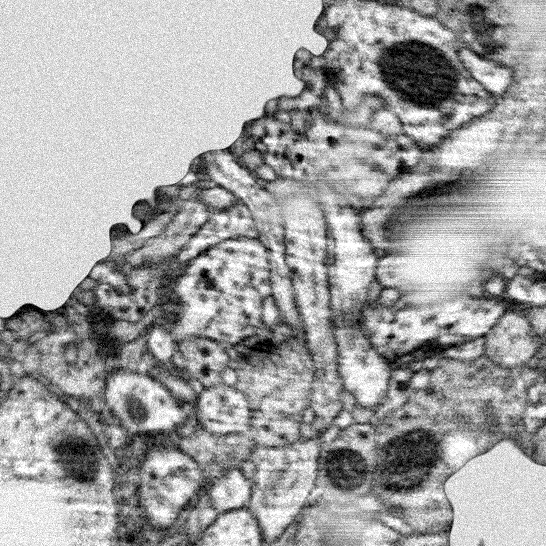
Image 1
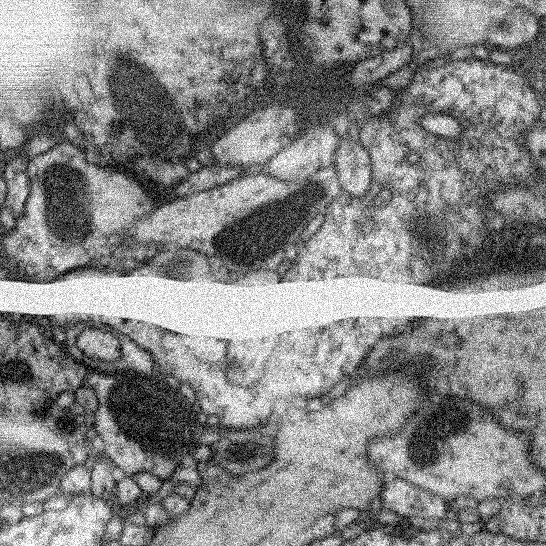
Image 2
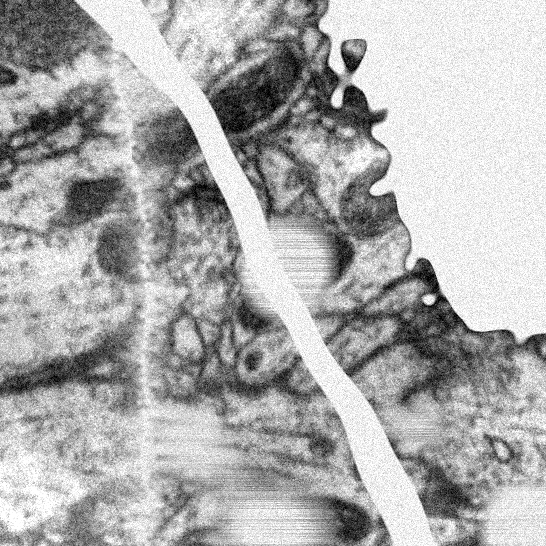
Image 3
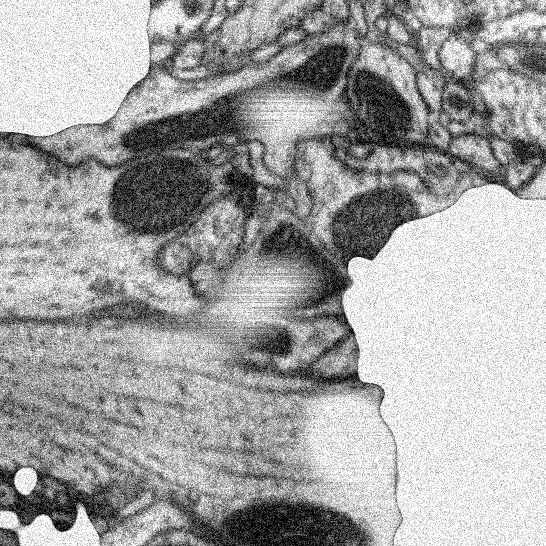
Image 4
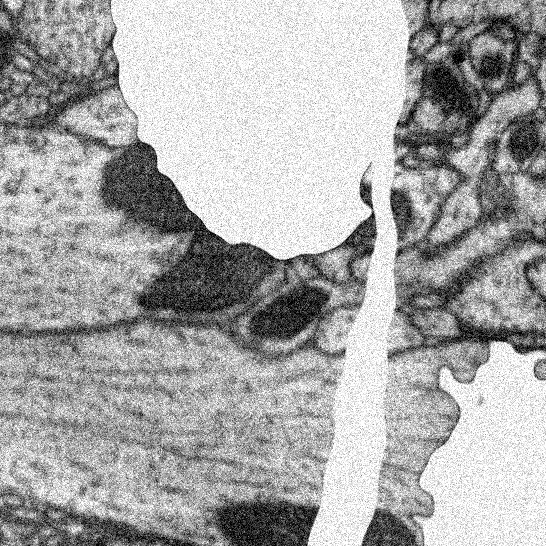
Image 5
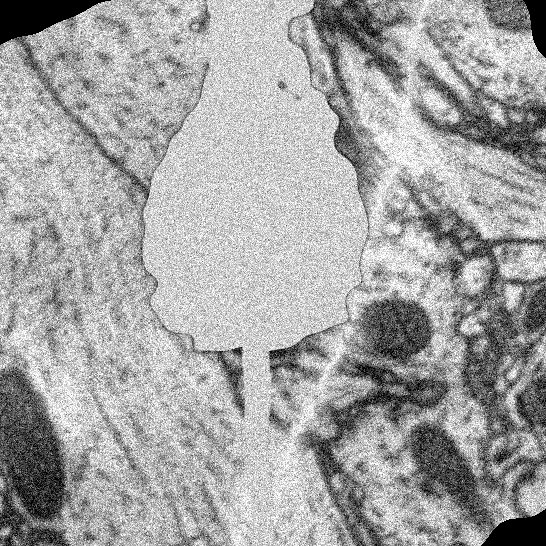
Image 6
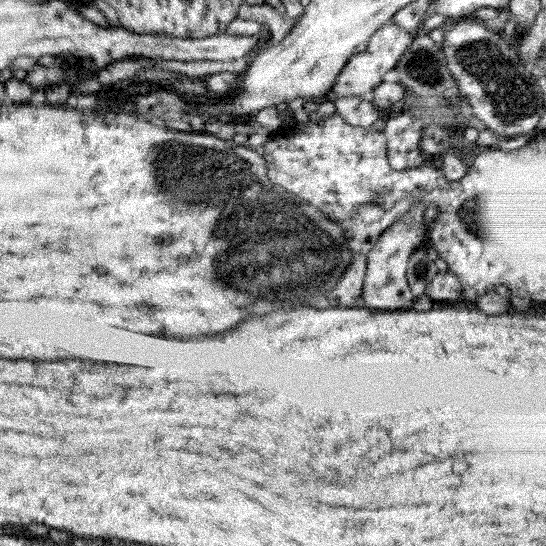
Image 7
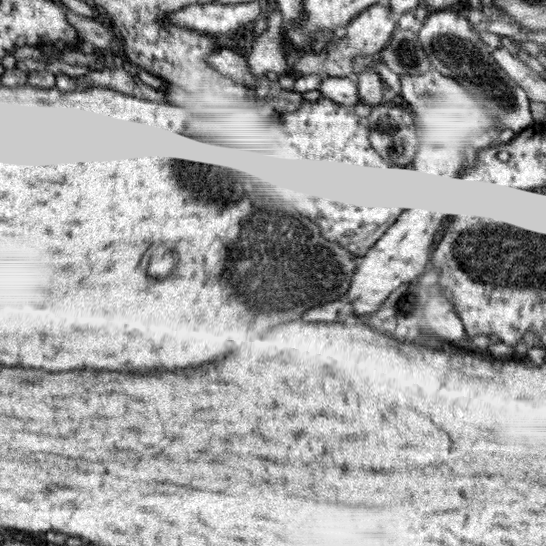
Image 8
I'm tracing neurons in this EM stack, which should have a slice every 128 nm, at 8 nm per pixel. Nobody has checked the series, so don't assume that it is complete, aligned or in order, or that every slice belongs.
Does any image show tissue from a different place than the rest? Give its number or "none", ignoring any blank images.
1

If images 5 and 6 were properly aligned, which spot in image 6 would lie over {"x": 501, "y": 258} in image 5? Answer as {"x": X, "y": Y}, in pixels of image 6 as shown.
{"x": 416, "y": 443}

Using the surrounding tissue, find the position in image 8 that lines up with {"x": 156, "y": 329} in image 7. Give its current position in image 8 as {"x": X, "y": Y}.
{"x": 163, "y": 354}

